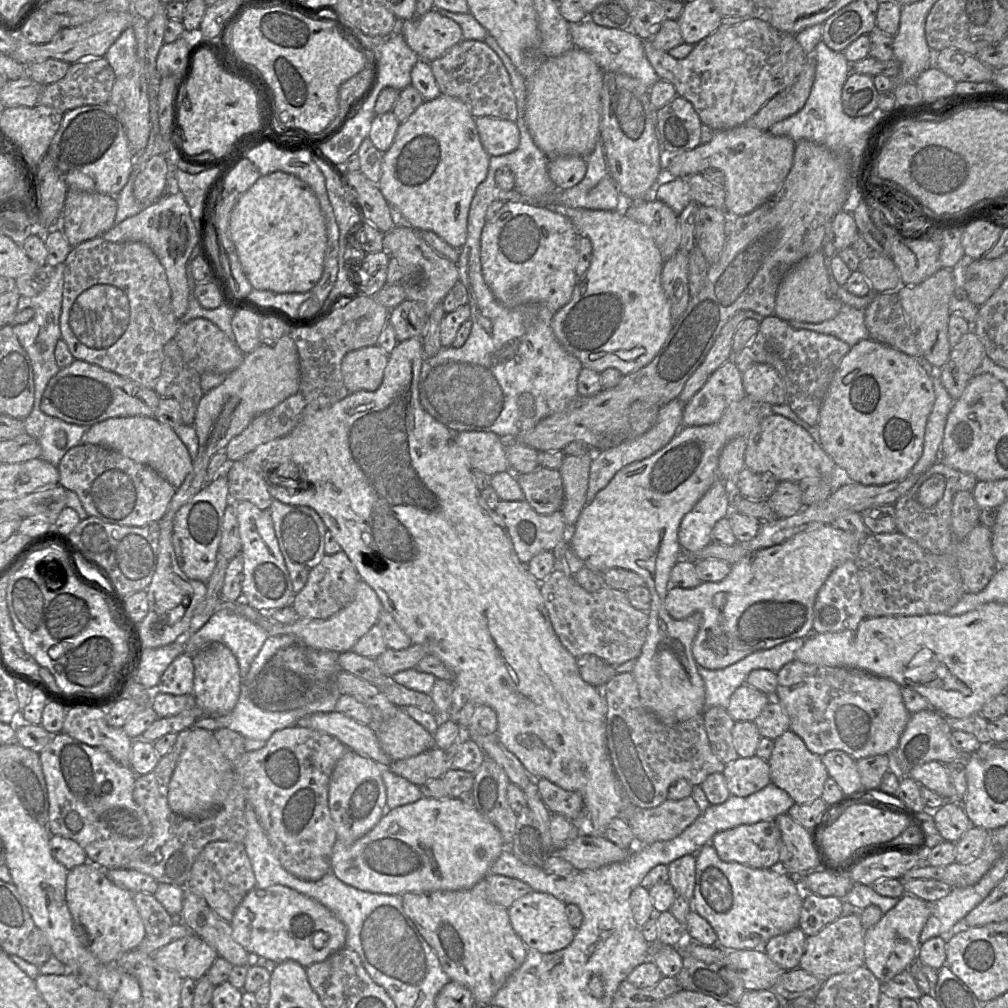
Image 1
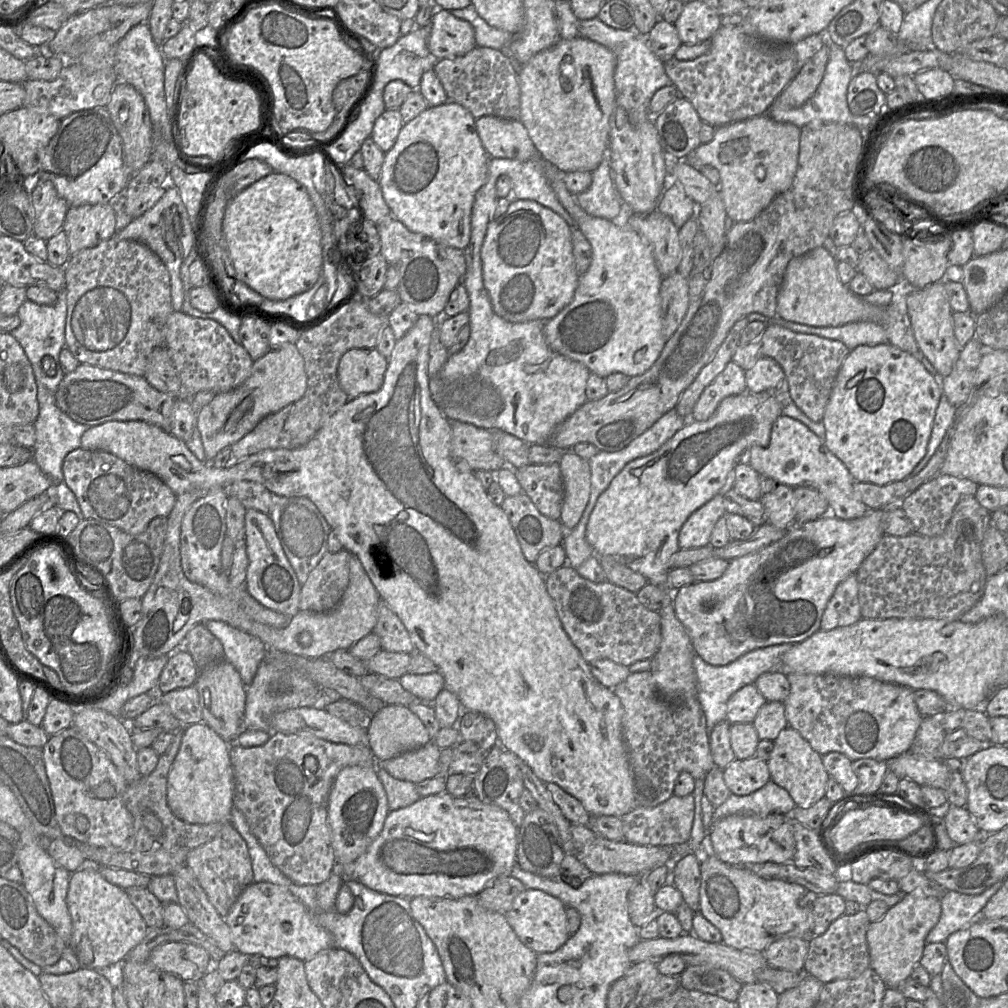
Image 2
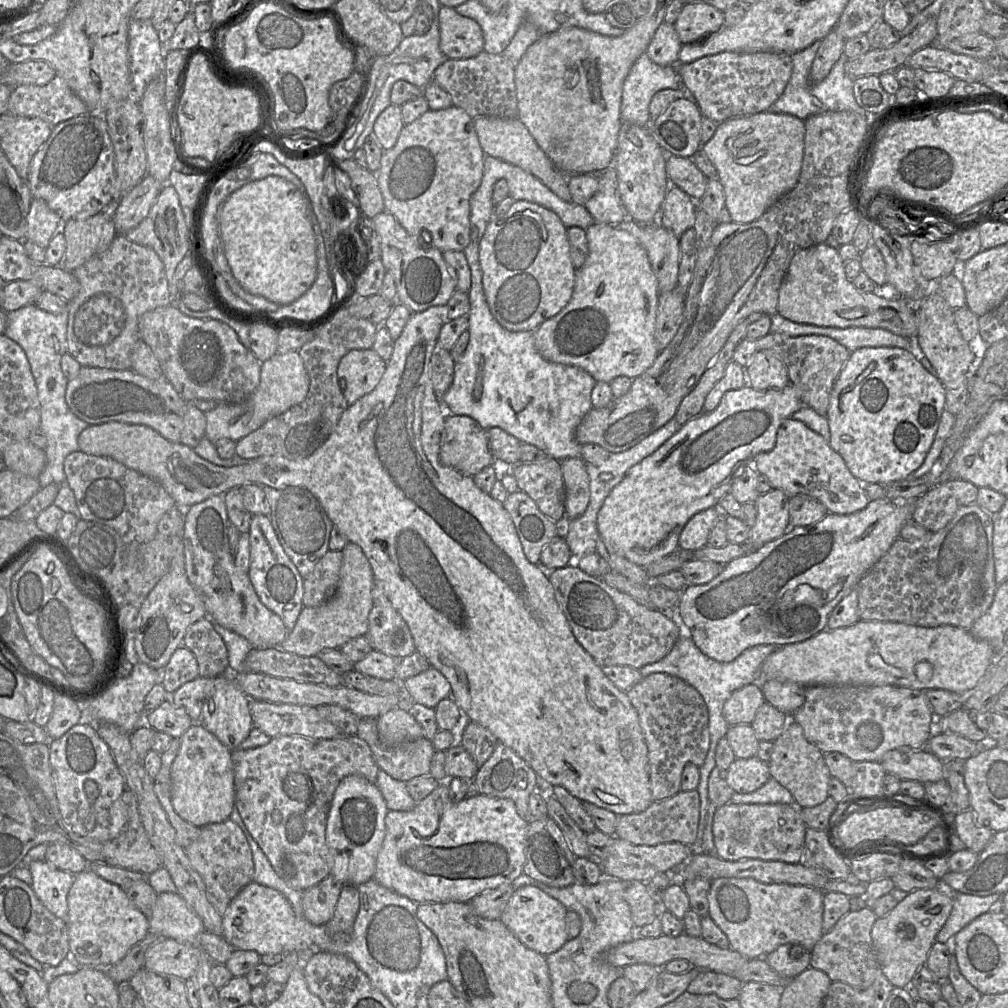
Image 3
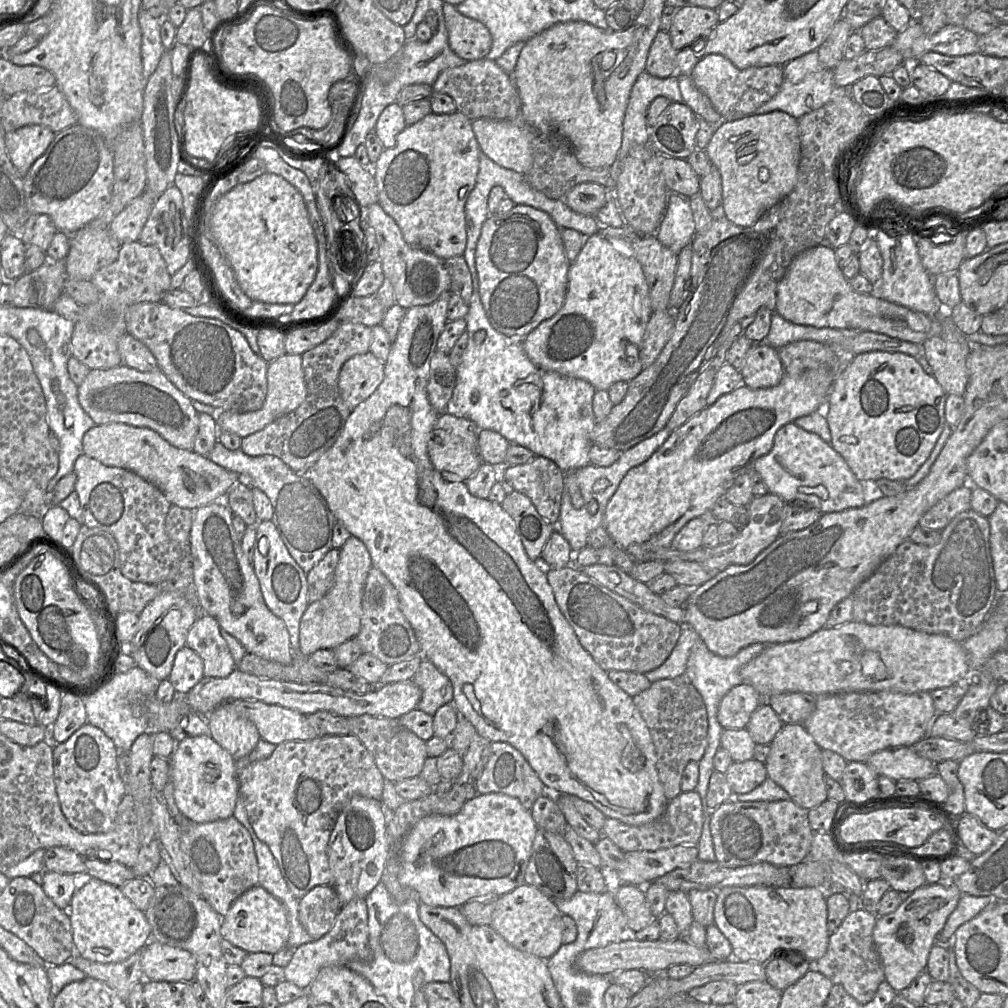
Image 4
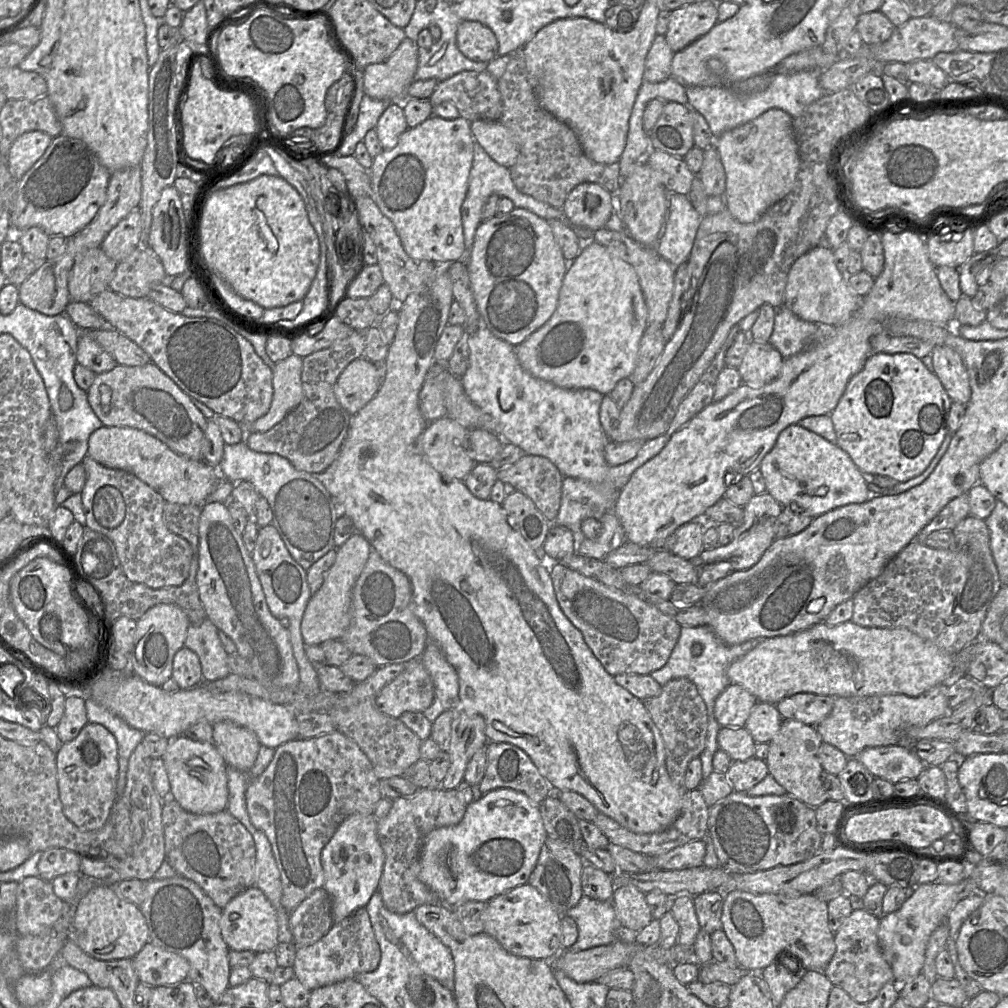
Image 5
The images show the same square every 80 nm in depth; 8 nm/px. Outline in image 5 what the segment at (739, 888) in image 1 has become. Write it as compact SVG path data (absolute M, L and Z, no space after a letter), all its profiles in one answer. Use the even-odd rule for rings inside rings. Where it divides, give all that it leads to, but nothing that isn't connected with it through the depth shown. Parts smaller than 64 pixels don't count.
M734 890L724 896L721 922L722 930L735 949L739 966L750 972L761 972L783 952L787 952L783 956L790 956L789 962L786 961L787 967L804 966L808 971L824 972L836 950L835 934L828 925L828 905L814 894L790 897L784 894L756 895Z

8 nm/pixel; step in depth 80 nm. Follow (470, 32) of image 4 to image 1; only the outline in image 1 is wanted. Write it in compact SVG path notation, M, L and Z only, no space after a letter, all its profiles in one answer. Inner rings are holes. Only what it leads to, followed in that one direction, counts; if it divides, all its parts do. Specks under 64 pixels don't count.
M437 10L404 20L401 34L419 58L428 62L441 57L463 40L459 24Z

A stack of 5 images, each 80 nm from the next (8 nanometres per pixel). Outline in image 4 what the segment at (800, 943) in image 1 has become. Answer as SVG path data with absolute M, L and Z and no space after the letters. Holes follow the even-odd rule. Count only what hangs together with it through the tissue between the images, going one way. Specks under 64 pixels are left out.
M782 950L777 951L775 956L765 964L765 973L766 981L775 989L783 992L810 970L810 963L806 960L800 963L800 958L796 955L788 956L788 952L782 954L781 952Z

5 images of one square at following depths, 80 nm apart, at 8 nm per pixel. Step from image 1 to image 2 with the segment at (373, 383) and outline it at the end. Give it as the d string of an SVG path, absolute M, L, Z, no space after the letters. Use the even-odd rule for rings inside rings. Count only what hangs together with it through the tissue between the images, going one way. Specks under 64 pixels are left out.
M375 348L347 351L337 369L338 382L349 399L378 391L383 382L388 359Z

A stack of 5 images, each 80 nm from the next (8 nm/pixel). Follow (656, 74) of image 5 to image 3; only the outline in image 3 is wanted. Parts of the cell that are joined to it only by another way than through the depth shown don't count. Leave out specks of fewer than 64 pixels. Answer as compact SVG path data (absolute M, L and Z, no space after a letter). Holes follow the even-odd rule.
M663 22L655 31L646 53L654 63L660 66L676 66L681 46L674 26Z

